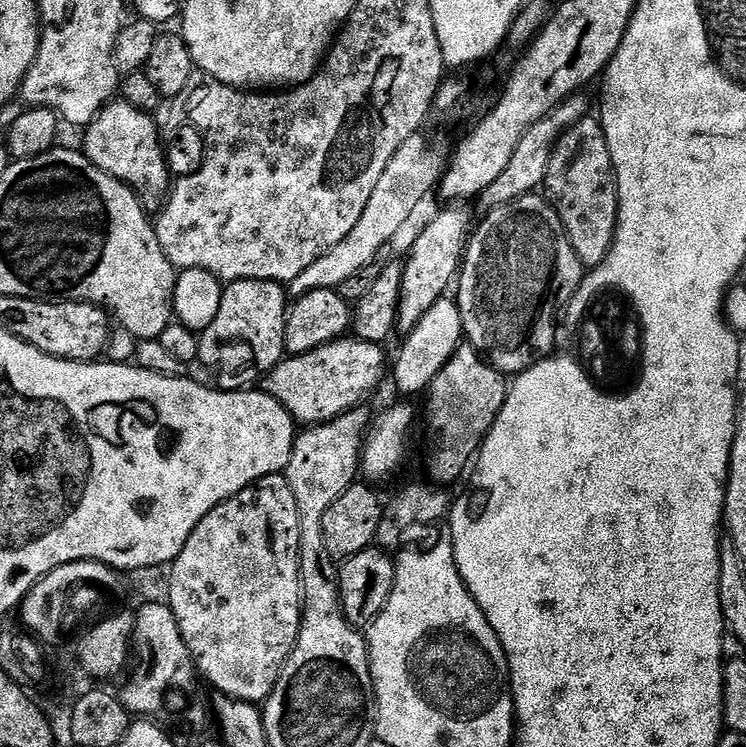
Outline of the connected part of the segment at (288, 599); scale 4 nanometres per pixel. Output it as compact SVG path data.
M277 474L255 480L249 488L234 494L229 500L223 500L190 534L186 546L182 546L182 554L171 563L172 577L170 578L170 594L167 605L172 609L174 618L178 622L178 630L190 650L196 663L196 669L209 685L213 684L219 695L229 696L235 700L245 700L247 704L263 705L274 690L300 634L300 620L302 617L302 581L300 578L300 527L298 526L298 502L294 502L294 490L290 490L287 475Z

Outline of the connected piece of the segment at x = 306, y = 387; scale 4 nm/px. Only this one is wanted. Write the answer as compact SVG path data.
M359 338L335 340L301 356L288 356L263 377L262 388L291 414L300 426L315 426L338 418L365 403L364 399L386 380L390 356L379 344Z

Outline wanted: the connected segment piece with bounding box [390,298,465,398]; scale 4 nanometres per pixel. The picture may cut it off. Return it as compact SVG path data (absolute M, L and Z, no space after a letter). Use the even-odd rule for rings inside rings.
M445 298L434 302L426 314L414 326L412 332L403 337L404 345L400 348L400 353L394 356L394 363L390 368L390 380L396 383L396 388L401 392L401 397L412 398L427 393L431 388L434 378L451 362L457 350L459 350L462 341L465 339L464 323L460 307L457 306L455 299Z

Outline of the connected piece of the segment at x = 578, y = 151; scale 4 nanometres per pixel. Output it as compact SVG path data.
M595 115L585 116L560 135L552 151L542 192L549 207L558 214L570 238L570 246L574 246L574 254L578 254L585 269L595 270L604 264L612 249L618 222L618 186L610 146L606 142L604 128Z

